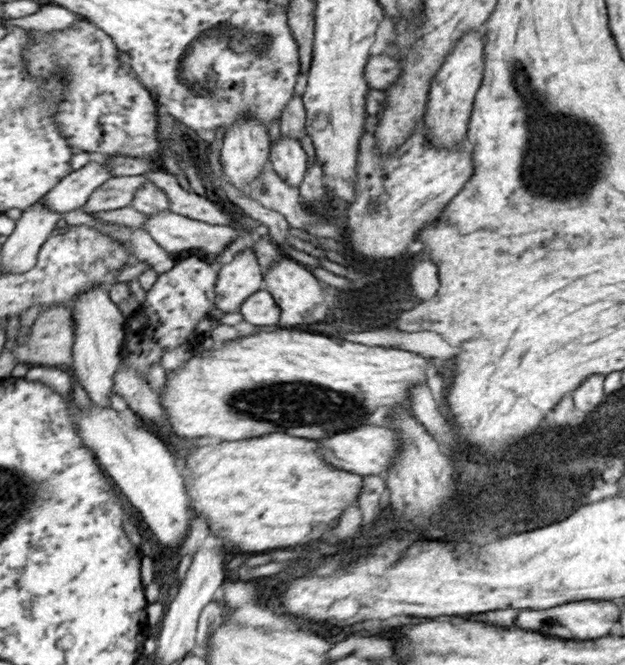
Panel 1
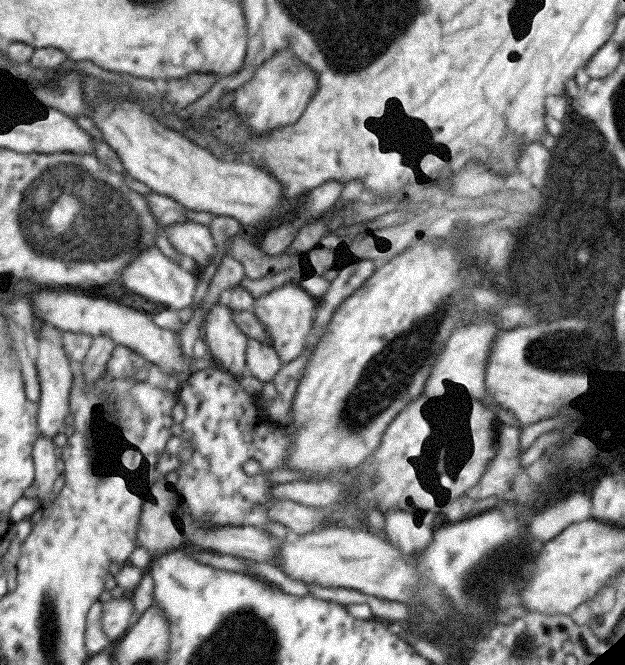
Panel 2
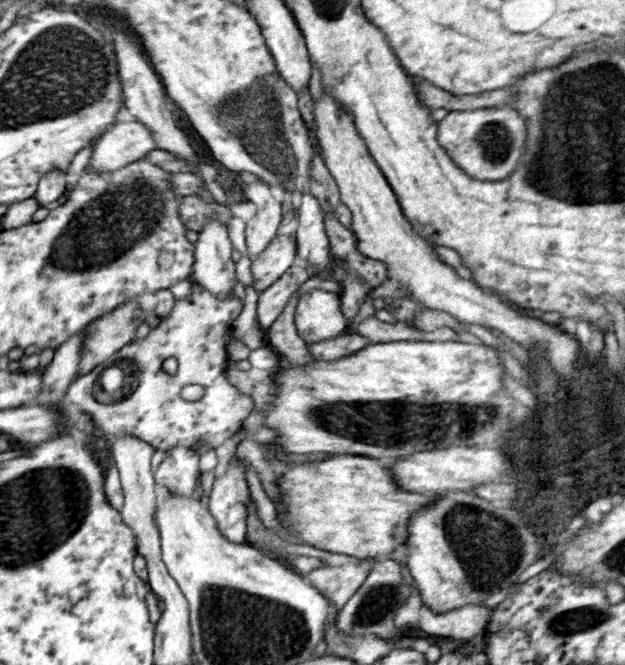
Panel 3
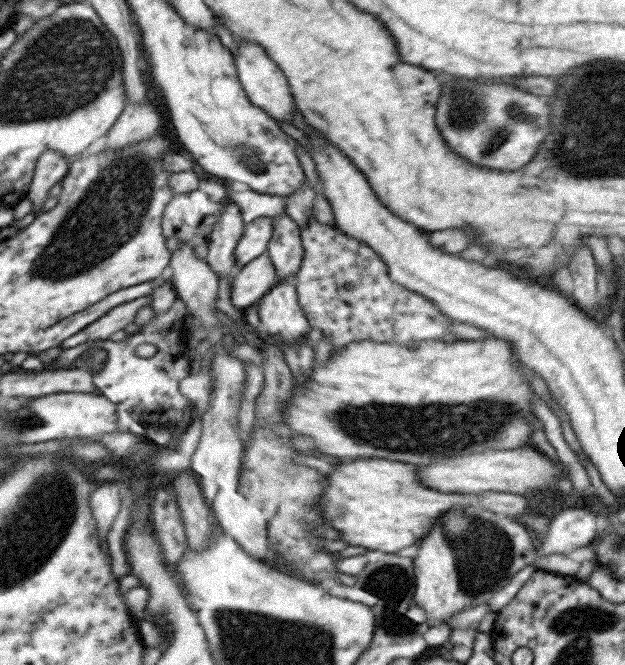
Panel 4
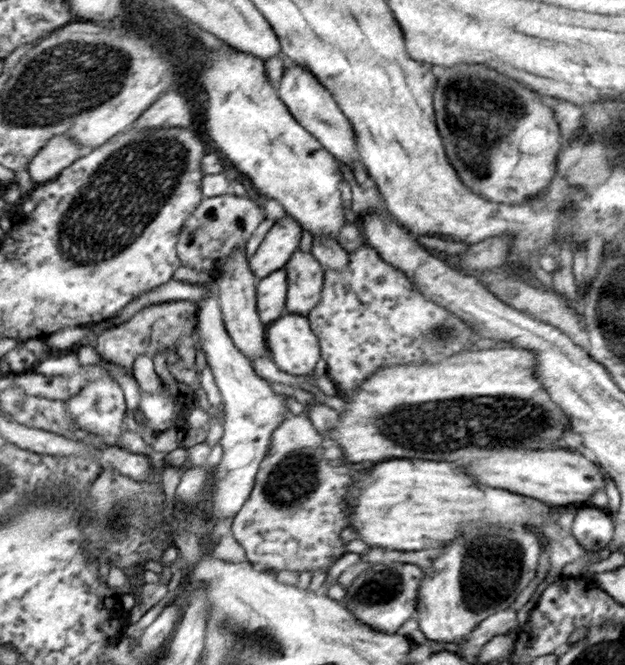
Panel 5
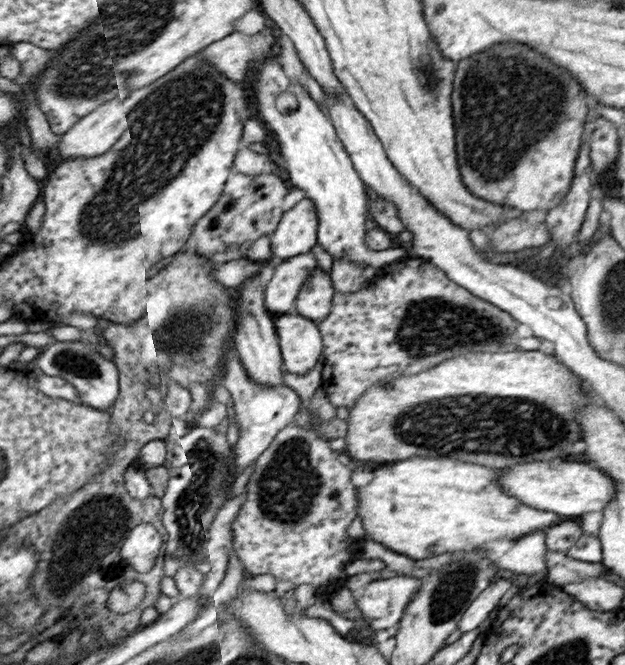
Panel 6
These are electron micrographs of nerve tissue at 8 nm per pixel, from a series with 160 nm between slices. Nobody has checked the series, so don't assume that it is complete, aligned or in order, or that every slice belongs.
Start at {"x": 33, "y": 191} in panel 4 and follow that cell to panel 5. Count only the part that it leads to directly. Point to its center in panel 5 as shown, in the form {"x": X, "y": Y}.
{"x": 63, "y": 151}

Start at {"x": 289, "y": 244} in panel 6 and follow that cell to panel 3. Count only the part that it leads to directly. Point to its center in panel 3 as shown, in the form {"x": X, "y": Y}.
{"x": 268, "y": 267}

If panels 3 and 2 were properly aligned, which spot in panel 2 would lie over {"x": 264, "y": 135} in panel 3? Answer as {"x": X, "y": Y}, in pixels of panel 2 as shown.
{"x": 126, "y": 234}

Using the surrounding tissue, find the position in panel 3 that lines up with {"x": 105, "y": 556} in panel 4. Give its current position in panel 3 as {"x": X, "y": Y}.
{"x": 111, "y": 540}

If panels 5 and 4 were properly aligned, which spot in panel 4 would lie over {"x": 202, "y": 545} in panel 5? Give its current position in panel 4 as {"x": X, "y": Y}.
{"x": 222, "y": 564}

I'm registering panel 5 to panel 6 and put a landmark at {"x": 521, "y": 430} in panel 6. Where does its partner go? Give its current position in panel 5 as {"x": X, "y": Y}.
{"x": 529, "y": 427}

